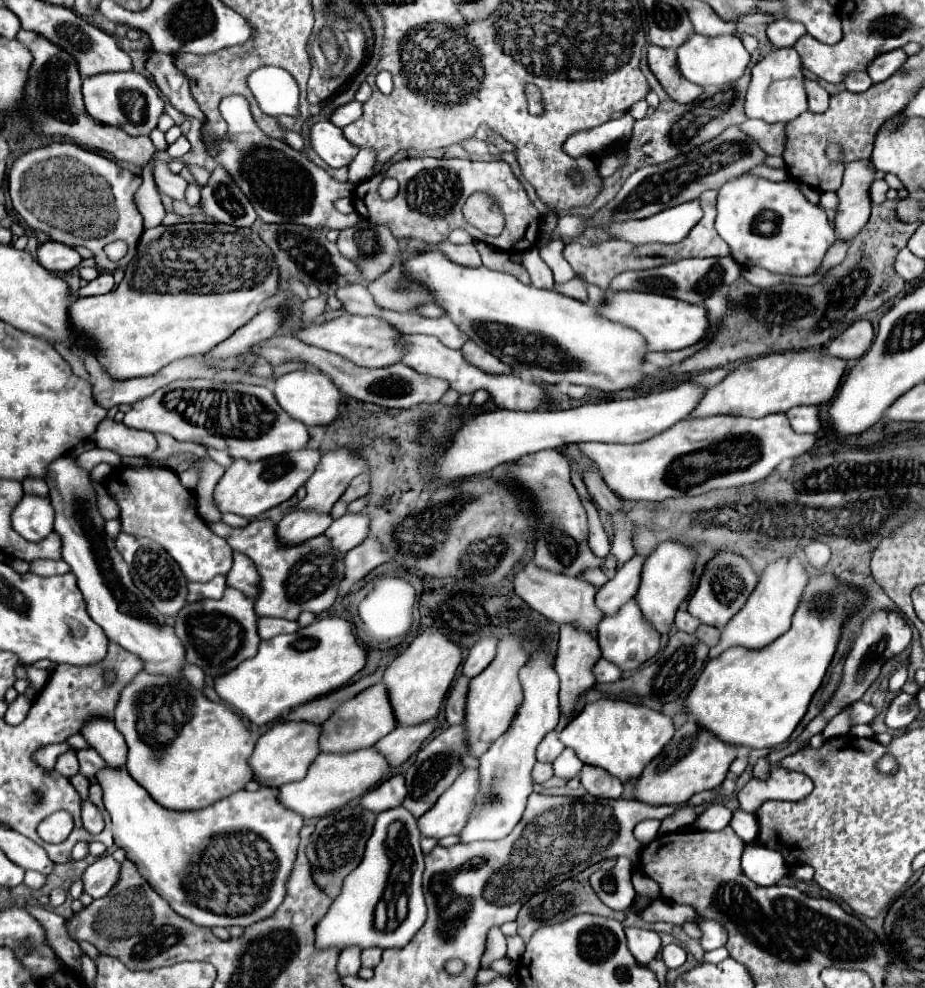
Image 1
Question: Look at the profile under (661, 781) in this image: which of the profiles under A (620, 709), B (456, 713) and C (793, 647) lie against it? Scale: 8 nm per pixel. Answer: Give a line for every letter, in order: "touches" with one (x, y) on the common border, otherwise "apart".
A: touches (657, 754)
B: apart
C: touches (713, 734)

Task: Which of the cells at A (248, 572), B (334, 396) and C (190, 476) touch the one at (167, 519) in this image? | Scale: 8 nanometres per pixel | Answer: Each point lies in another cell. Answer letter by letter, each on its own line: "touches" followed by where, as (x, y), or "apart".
A: touches (232, 563)
B: apart
C: touches (184, 485)

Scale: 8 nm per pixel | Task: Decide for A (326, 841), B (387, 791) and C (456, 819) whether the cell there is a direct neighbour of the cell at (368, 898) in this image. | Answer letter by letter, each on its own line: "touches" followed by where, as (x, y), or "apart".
A: touches (361, 860)
B: touches (389, 808)
C: touches (419, 828)

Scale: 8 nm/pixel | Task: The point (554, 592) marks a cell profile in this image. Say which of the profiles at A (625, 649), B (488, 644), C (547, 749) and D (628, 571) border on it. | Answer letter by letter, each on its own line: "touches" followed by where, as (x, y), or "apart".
A: touches (598, 625)
B: apart
C: apart
D: touches (596, 603)

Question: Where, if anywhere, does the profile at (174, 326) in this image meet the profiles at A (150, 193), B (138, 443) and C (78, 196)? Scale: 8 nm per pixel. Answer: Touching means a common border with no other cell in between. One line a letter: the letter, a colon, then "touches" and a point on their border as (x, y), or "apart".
A: touches (153, 226)
B: apart
C: touches (136, 250)

